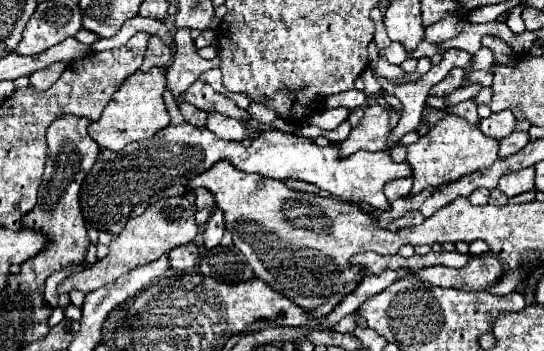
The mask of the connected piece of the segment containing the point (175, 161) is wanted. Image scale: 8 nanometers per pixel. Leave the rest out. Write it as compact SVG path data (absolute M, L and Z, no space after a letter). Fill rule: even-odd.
M165 89L163 101L171 115L171 123L167 129L163 129L161 133L157 133L157 137L151 137L149 141L129 143L121 153L113 153L107 149L101 151L97 163L87 173L81 185L79 201L83 219L89 227L119 235L131 219L131 213L133 217L137 217L161 197L185 195L189 181L195 175L201 175L203 171L213 167L217 161L229 161L237 169L247 173L259 173L269 179L307 181L339 199L353 203L365 201L381 211L389 209L389 201L383 195L383 185L397 177L412 177L409 165L391 161L387 151L369 153L361 149L349 157L341 157L339 143L319 147L313 139L295 133L283 133L277 129L263 131L261 137L253 139L247 147L237 141L223 141L207 127L189 125L181 117L169 89Z

